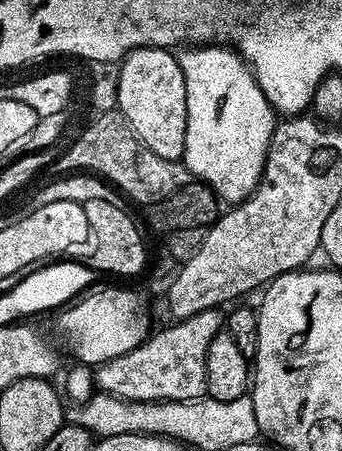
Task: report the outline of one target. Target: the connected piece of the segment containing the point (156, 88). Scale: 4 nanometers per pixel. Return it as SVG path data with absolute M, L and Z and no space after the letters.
M153 45L128 53L118 62L120 82L117 83L116 99L119 112L125 115L141 143L149 147L151 155L182 161L187 126L187 92L179 57L173 54L171 49L156 49Z

